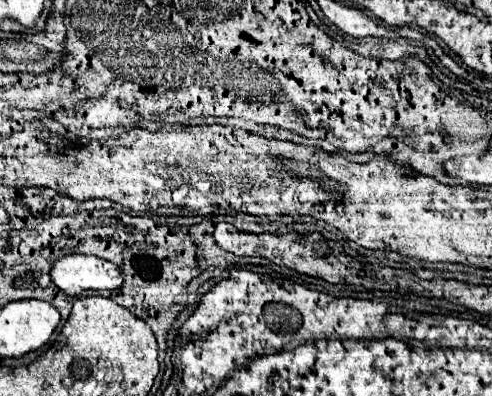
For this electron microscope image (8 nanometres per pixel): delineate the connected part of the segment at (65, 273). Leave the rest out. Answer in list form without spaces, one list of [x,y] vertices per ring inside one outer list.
[[[71,254],[57,260],[51,268],[51,280],[69,296],[85,290],[115,290],[125,282],[121,268],[109,260],[87,254]]]

